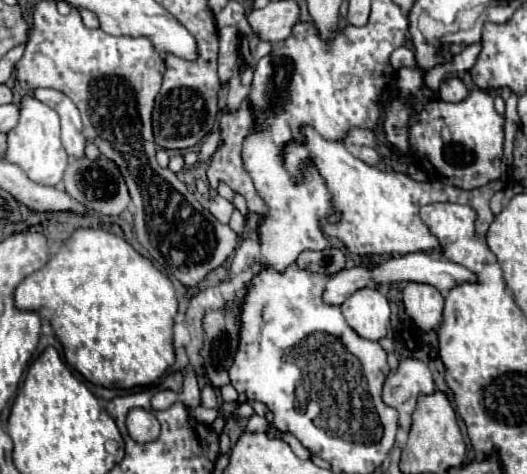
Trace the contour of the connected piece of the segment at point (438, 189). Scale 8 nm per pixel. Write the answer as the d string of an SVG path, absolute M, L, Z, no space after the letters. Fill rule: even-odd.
M311 126L301 128L303 140L291 140L283 146L285 168L293 182L303 182L311 168L317 168L331 192L331 206L341 214L339 222L323 224L321 230L327 236L339 238L353 254L409 254L409 252L429 252L439 250L437 238L425 228L419 218L419 208L431 202L457 202L467 204L477 212L477 234L485 236L493 214L489 210L489 200L497 190L503 190L501 180L493 180L485 186L473 190L461 190L443 182L417 182L401 172L383 172L363 160L355 158L341 140L325 140Z

